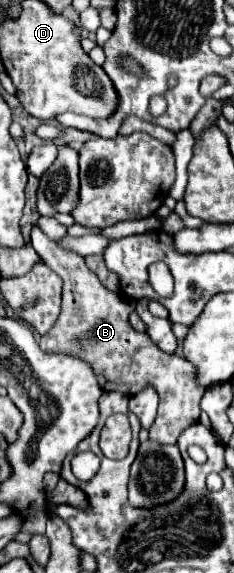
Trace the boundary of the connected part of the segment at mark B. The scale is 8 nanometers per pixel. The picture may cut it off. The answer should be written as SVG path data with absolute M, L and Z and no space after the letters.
M38 226L32 228L32 246L40 254L44 264L48 264L64 280L64 288L62 288L62 312L60 312L56 324L40 338L42 350L46 350L46 352L70 352L70 354L86 360L92 366L94 374L96 374L96 380L98 380L100 388L106 390L106 392L120 392L124 396L134 396L134 394L138 394L146 386L156 388L156 392L160 396L160 410L156 414L154 424L150 426L150 440L160 442L160 444L176 444L176 440L182 434L182 430L186 430L188 426L196 424L198 416L200 416L200 398L202 398L206 388L196 384L196 366L190 364L186 358L162 352L150 340L148 334L136 332L130 326L130 322L128 322L128 316L136 308L136 302L128 300L124 294L106 290L100 284L98 276L88 270L88 266L86 266L86 262L84 262L84 258L80 254L60 248L58 242L48 238Z

